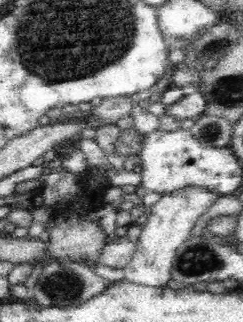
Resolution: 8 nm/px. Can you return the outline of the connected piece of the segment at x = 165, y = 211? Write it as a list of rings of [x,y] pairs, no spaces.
[[[183,187],[171,193],[163,193],[163,197],[151,207],[151,215],[137,243],[133,261],[123,269],[125,281],[139,287],[167,287],[173,279],[173,263],[179,247],[189,241],[191,229],[195,227],[199,217],[205,215],[219,197],[221,193],[209,191],[207,187]]]

